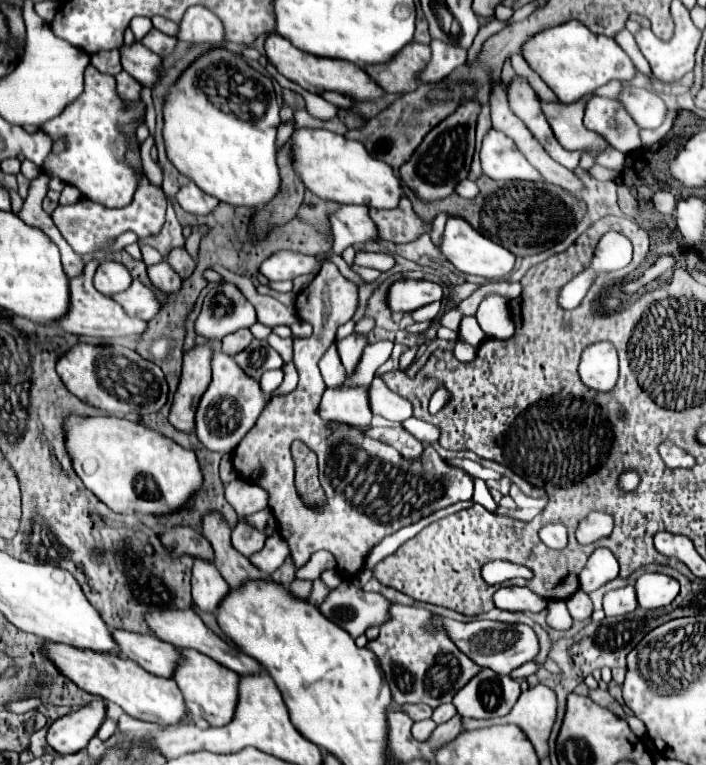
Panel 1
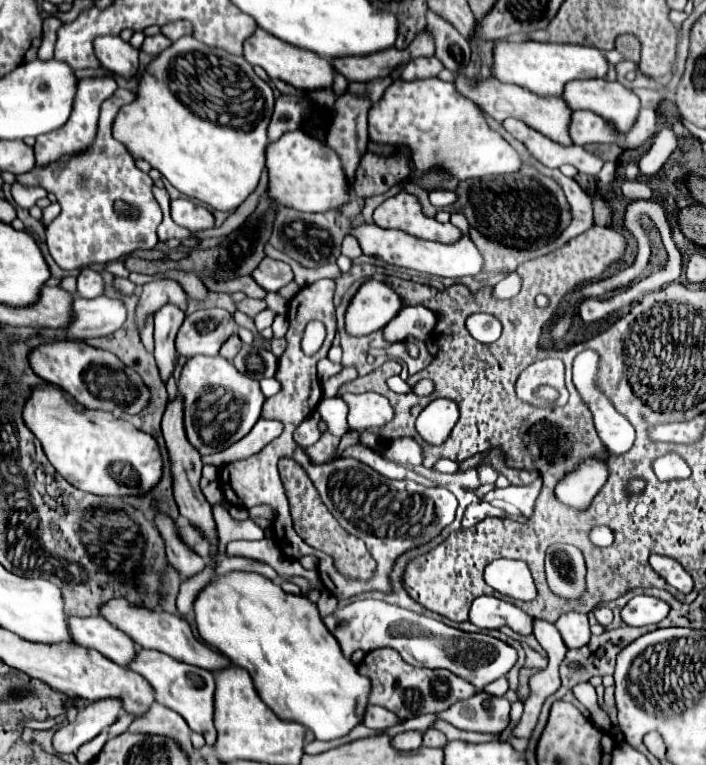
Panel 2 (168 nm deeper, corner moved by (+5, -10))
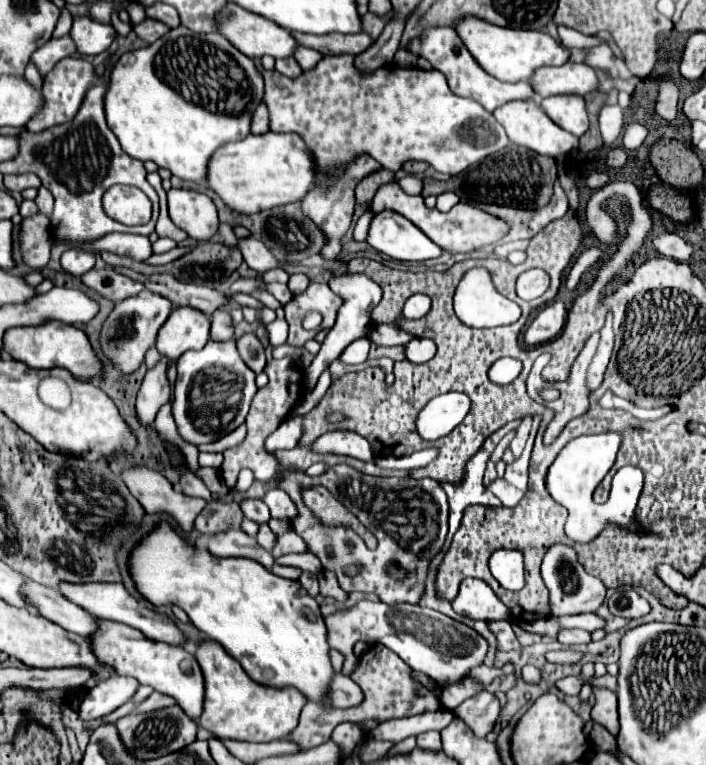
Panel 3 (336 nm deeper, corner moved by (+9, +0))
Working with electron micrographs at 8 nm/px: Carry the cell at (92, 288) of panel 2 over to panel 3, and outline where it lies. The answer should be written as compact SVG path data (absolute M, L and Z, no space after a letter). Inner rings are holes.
M67 249L61 255L61 267L75 277L87 273L93 265L95 265L95 255L89 253L89 251L79 251L77 253L77 249Z

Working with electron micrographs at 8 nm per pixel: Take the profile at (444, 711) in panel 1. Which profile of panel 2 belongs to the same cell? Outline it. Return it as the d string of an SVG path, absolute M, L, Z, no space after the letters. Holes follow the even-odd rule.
M431 727L423 733L423 745L425 747L445 747L445 743L447 743L447 739L439 729Z

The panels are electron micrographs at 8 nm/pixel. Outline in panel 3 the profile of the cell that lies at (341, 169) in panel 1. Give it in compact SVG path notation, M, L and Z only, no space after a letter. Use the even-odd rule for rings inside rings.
M273 133L247 135L247 139L225 143L219 147L207 165L205 185L215 191L221 201L245 215L265 211L269 207L301 201L313 183L313 159L299 135Z

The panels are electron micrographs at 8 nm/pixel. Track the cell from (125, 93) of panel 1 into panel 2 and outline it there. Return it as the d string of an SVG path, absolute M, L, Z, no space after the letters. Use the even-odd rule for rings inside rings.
M117 89L105 105L101 105L101 117L99 117L99 131L97 141L93 143L93 153L85 153L85 157L75 157L73 161L61 161L61 165L49 165L49 169L33 169L31 173L19 175L17 181L25 185L41 185L49 193L57 197L57 203L61 205L59 217L55 217L47 227L47 247L51 257L61 269L83 269L93 263L109 263L115 259L125 257L127 253L133 253L137 249L155 249L157 245L157 227L161 223L161 207L153 197L153 179L139 171L133 163L133 157L129 149L113 137L113 121L123 105L129 105L135 101L135 93L127 89ZM115 201L125 201L129 207L137 211L135 217L123 217L115 211Z

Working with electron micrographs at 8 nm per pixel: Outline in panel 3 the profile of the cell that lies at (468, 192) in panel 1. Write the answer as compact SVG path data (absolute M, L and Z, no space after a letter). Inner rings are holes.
M405 175L405 177L397 179L397 183L407 195L419 195L423 189L423 181L419 177L413 177L413 175Z

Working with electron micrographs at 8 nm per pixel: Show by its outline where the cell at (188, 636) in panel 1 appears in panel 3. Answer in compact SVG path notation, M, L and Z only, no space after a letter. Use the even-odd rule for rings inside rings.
M59 583L59 591L63 597L67 597L71 603L83 607L87 613L91 613L97 619L109 619L117 623L125 623L129 627L139 629L153 641L165 641L171 645L183 645L185 637L179 633L175 623L165 613L155 613L153 609L147 609L145 605L139 605L137 599L133 599L121 583Z

